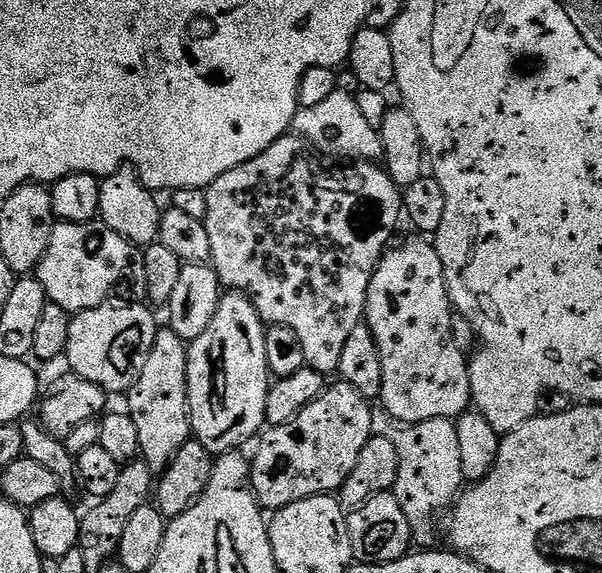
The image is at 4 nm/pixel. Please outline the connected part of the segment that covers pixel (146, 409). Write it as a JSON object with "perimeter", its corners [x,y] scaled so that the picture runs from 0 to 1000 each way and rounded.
{"perimeter":[[[282,574],[261,576],[256,602],[243,623],[243,637],[236,637],[229,665],[223,665],[223,672],[209,684],[209,723],[229,747],[233,794],[254,825],[272,824],[296,784],[302,784],[302,777],[309,777],[321,764],[319,729],[312,719],[312,607],[314,600],[302,588],[296,588],[296,581]]]}

